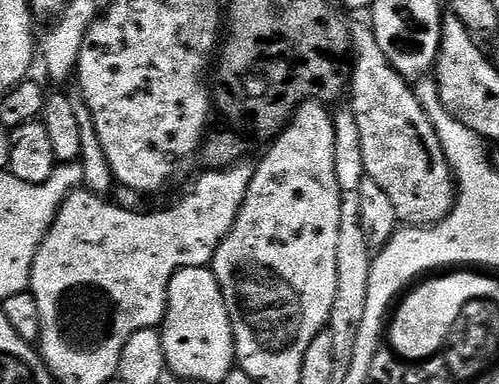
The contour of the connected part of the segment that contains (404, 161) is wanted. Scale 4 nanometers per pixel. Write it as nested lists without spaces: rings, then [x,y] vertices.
[[[366,22],[363,23],[350,24],[353,70],[349,75],[349,106],[356,115],[365,175],[385,189],[385,197],[393,201],[400,224],[429,227],[432,223],[440,223],[455,207],[457,187],[453,182],[451,167],[447,164],[441,141],[437,141],[437,133],[425,113],[420,96],[415,96],[411,92],[412,84],[403,79],[393,65],[389,65],[385,53],[381,53],[381,45],[377,45],[374,30]]]

